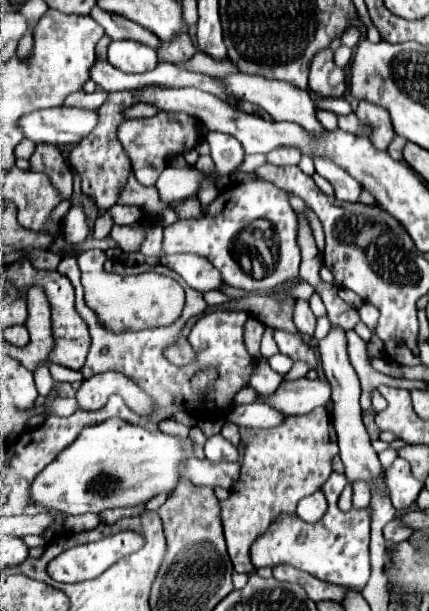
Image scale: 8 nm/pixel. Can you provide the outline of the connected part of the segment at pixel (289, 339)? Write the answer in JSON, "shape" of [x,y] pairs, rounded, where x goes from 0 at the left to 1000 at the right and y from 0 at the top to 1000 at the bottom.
{"shape":[[[639,538],[639,558],[648,561],[653,578],[676,581],[685,591],[690,591],[690,588],[709,588],[709,591],[718,591],[727,601],[737,601],[737,584],[732,584],[727,568],[723,568],[718,561],[709,561],[709,555],[704,555],[695,545]]]}

